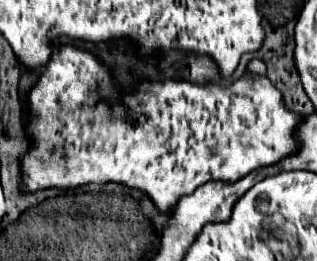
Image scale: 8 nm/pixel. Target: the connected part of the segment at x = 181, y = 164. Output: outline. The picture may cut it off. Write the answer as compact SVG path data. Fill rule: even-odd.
M71 45L57 47L29 93L25 131L31 139L31 151L23 157L23 191L115 181L131 189L143 189L161 211L167 211L183 195L193 193L207 181L219 179L233 183L249 171L273 165L297 149L293 131L301 117L285 109L283 97L265 75L253 77L247 73L229 87L144 80L132 95L124 98L114 92L114 79L113 68L103 67L91 53ZM91 93L97 93L95 101L89 99Z

